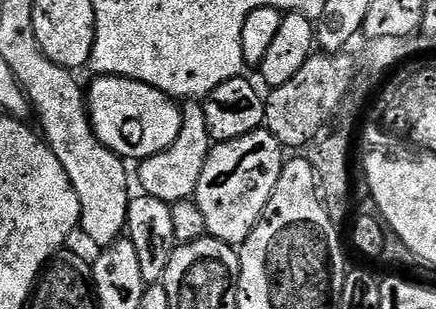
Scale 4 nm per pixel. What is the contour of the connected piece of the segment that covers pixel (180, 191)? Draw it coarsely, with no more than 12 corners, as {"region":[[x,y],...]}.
{"region":[[203,104],[134,173],[147,196],[171,206],[195,198],[214,144]]}

